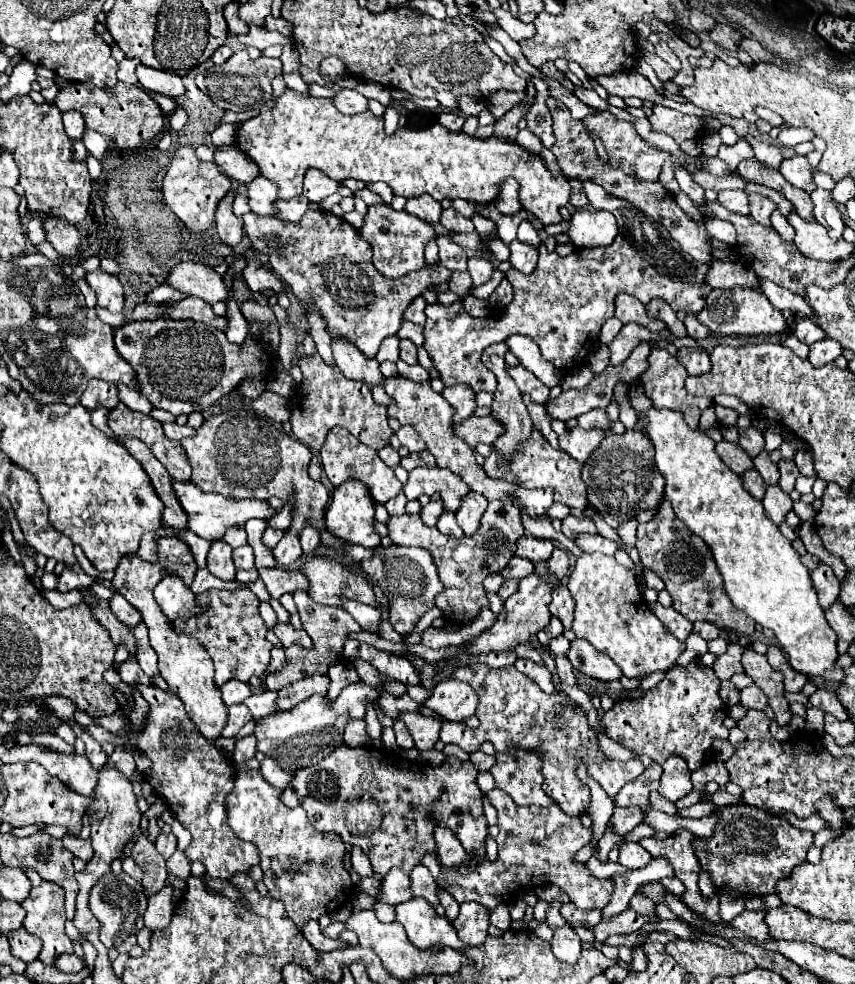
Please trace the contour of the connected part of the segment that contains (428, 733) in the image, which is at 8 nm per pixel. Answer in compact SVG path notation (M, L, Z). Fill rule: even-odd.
M405 713L399 719L407 723L411 735L415 739L415 747L419 751L433 749L435 743L439 741L439 731L441 731L441 721L439 719L425 717L421 713Z

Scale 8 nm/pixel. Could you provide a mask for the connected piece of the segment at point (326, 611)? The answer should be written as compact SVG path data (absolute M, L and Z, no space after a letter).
M295 591L295 605L297 605L297 611L301 615L301 623L303 623L303 629L311 635L311 641L313 641L313 647L311 649L305 649L301 645L291 645L285 649L285 663L281 669L277 671L269 671L267 677L265 677L265 685L269 691L279 691L281 687L289 685L289 683L295 683L303 677L309 677L309 675L315 675L315 673L321 673L325 675L327 669L333 665L333 663L339 663L343 661L343 643L347 641L349 633L359 633L361 627L353 621L353 617L345 611L345 609L339 609L339 607L325 607L325 605L319 605L319 603L313 603L309 599L307 593L303 591Z

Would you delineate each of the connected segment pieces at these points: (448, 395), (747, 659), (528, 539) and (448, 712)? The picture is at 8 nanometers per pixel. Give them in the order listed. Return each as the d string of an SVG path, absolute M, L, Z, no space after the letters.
M465 385L445 387L441 395L455 407L455 417L453 417L455 423L463 423L465 419L473 417L477 403L475 403L475 391L471 387L465 387Z
M747 649L743 655L743 667L745 673L753 679L753 683L763 689L763 693L769 699L769 707L775 713L775 719L779 725L787 725L793 719L793 713L789 711L789 703L785 699L785 689L783 689L783 675L775 671L765 655L755 653L753 649Z
M523 535L519 541L517 541L517 549L515 549L515 555L521 555L529 561L545 561L549 559L553 551L553 543L551 541L545 541L545 539L537 539L533 535Z
M445 679L435 685L431 697L423 705L433 709L445 721L461 723L475 715L477 701L477 693L467 683L457 679Z

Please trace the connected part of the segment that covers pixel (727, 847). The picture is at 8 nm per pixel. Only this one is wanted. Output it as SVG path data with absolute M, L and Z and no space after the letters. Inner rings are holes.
M751 805L723 807L721 809L721 819L717 823L717 829L715 829L713 837L709 837L709 839L695 839L693 841L697 857L699 857L701 865L711 873L713 883L717 887L721 887L721 889L735 889L735 891L739 891L745 897L775 893L773 887L775 887L777 879L789 877L789 873L797 865L803 865L807 861L805 855L807 855L807 849L811 845L813 845L813 833L811 831L795 829L783 817L771 815L771 813L767 813L763 809L757 809L757 807L751 807Z

